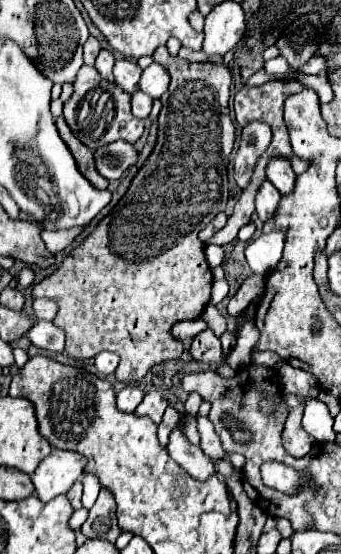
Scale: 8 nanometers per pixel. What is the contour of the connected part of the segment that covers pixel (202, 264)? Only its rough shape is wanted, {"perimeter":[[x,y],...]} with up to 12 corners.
{"perimeter":[[158,46],[158,142],[34,298],[120,382],[180,358],[228,204],[230,70]]}

